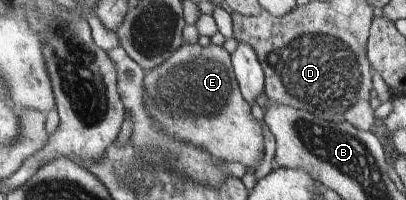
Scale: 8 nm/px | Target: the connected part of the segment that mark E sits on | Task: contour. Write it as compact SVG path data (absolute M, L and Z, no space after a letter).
M182 45L168 61L145 71L146 109L166 131L208 151L214 159L242 163L246 168L263 158L263 123L252 115L251 104L240 90L231 55L222 46Z

